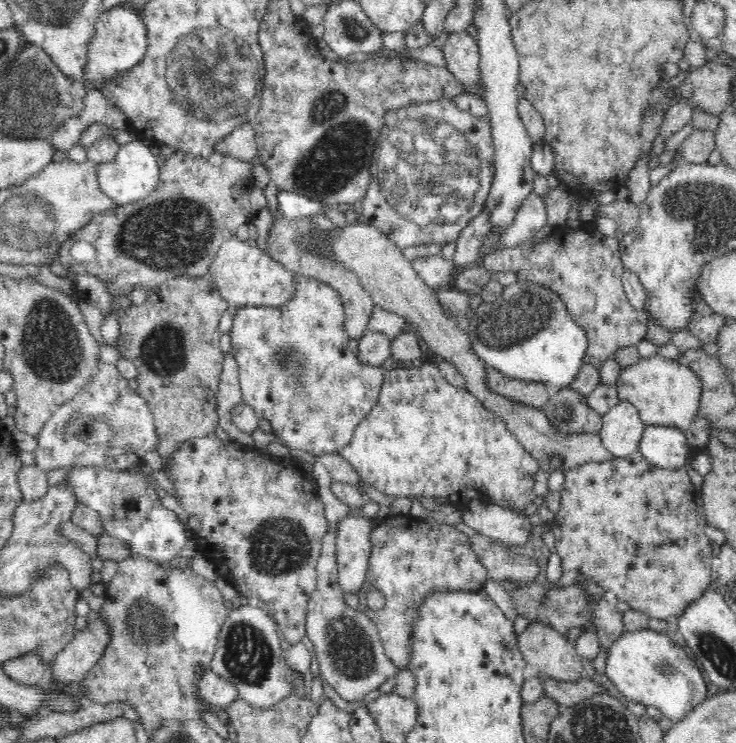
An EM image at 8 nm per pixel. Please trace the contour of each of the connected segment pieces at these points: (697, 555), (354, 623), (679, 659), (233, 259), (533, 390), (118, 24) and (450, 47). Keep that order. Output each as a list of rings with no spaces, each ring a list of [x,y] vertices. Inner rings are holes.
[[[639,449],[630,452],[628,456],[614,457],[611,461],[601,463],[584,463],[582,466],[567,470],[565,472],[565,481],[561,489],[560,510],[556,517],[549,523],[550,529],[555,536],[555,549],[561,558],[562,575],[558,582],[555,582],[557,588],[568,588],[574,585],[574,580],[578,576],[583,578],[593,578],[603,590],[614,591],[619,601],[626,602],[632,609],[645,613],[648,617],[669,620],[676,619],[679,613],[686,608],[692,600],[702,596],[704,590],[710,586],[712,543],[706,537],[704,532],[705,521],[701,500],[694,497],[696,488],[688,477],[688,465],[678,466],[678,468],[660,468],[650,464],[649,460]]]
[[[338,520],[322,536],[322,552],[316,566],[317,587],[313,590],[307,606],[306,637],[317,655],[320,677],[345,701],[362,701],[372,690],[376,690],[390,676],[394,677],[399,667],[386,656],[378,631],[368,615],[348,606],[346,596],[338,586],[338,565],[336,562]]]
[[[624,631],[608,649],[605,674],[627,701],[654,707],[674,722],[683,720],[707,699],[703,670],[686,648],[674,643],[664,632]]]
[[[236,237],[226,240],[214,260],[208,276],[214,277],[217,290],[229,306],[247,307],[262,304],[262,307],[284,307],[294,300],[298,285],[296,275],[288,271],[282,262],[274,260],[266,251]]]
[[[489,366],[486,373],[490,378],[490,388],[493,388],[494,392],[512,396],[514,400],[524,400],[525,404],[532,404],[536,408],[543,408],[546,405],[549,396],[544,383],[514,379]]]
[[[118,6],[111,8],[109,11],[103,12],[95,20],[95,34],[90,38],[87,44],[86,64],[82,68],[82,81],[84,86],[98,86],[102,84],[104,87],[112,79],[117,79],[120,75],[125,75],[133,66],[140,64],[147,50],[148,39],[146,38],[146,24],[143,22],[141,10],[132,9],[132,7]]]
[[[454,32],[444,42],[446,70],[458,79],[462,94],[485,99],[485,83],[481,77],[481,47],[468,32]]]

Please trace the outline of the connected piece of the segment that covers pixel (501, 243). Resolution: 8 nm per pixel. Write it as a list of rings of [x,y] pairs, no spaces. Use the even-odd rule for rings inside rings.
[[[532,190],[516,208],[513,222],[508,227],[500,228],[500,236],[495,236],[495,228],[492,227],[493,252],[524,246],[547,224],[545,202],[541,196]]]

